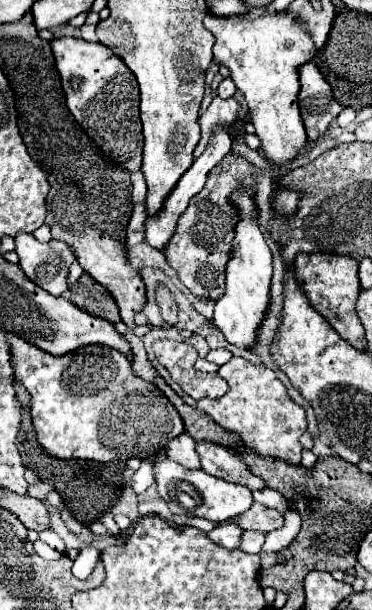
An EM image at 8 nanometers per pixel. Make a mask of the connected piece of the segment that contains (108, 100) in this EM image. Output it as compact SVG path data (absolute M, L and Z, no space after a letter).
M54 38L50 42L56 68L66 94L66 106L96 146L124 170L132 174L142 166L142 130L140 130L140 90L134 74L126 64L102 46L100 42L86 42L82 38Z

